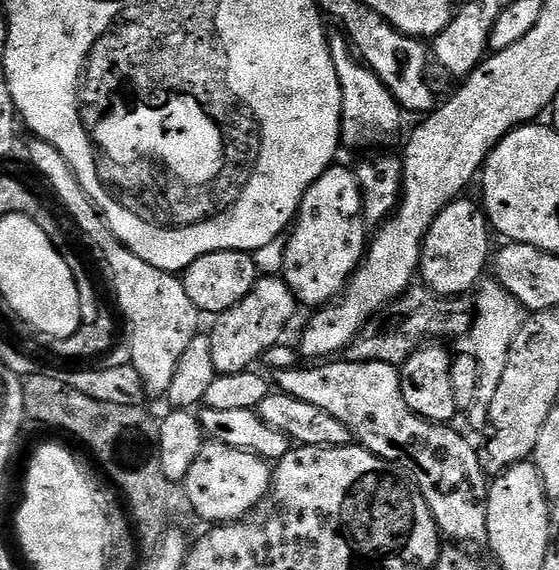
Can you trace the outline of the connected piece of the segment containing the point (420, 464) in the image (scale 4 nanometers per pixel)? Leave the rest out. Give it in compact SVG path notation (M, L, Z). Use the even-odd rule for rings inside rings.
M321 361L316 365L298 365L290 371L282 371L276 376L282 392L299 401L308 401L318 409L331 413L337 421L343 421L347 429L360 446L366 447L380 459L386 459L400 467L414 483L420 487L427 505L437 522L437 529L446 540L457 545L484 544L487 540L487 501L489 483L485 470L481 467L478 448L472 447L453 425L433 423L429 419L416 415L407 405L401 388L401 373L391 364L371 361L365 364L346 363L344 361Z

